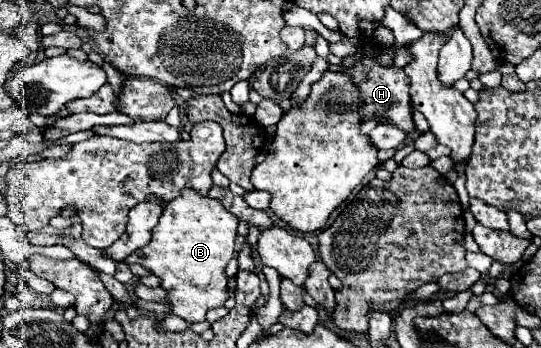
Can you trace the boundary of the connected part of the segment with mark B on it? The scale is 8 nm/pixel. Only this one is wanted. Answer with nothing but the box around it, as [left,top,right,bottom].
[129,190,235,324]

